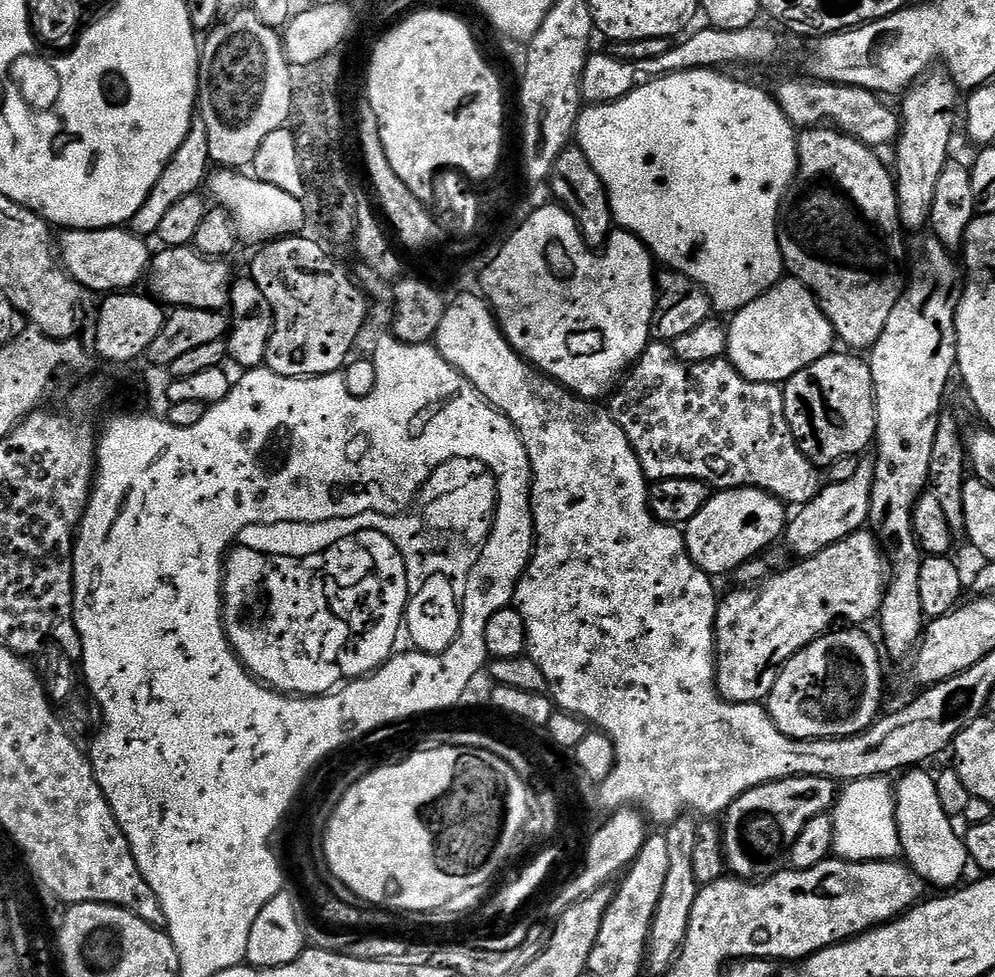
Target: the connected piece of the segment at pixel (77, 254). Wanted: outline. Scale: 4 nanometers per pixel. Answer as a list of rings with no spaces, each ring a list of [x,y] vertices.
[[[127,227],[77,228],[64,230],[58,236],[58,255],[81,288],[89,293],[115,294],[135,289],[136,283],[145,279],[150,267],[150,251],[143,239]]]

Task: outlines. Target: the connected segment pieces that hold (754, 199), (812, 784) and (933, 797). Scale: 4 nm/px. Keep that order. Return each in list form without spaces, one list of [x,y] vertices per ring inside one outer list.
[[[710,68],[675,72],[636,88],[630,94],[609,104],[593,104],[585,107],[576,120],[574,140],[584,151],[586,158],[590,158],[590,166],[598,170],[598,178],[602,178],[606,186],[613,221],[623,231],[633,232],[635,236],[639,236],[659,263],[661,260],[671,271],[686,274],[691,280],[698,282],[698,286],[702,286],[712,299],[713,309],[717,313],[735,314],[750,302],[754,302],[754,298],[770,290],[785,275],[784,256],[780,253],[778,221],[784,197],[788,195],[788,188],[796,178],[798,132],[788,121],[786,114],[782,114],[780,105],[769,93],[767,96],[762,89],[755,88],[744,80],[735,80],[732,76],[723,76],[724,74],[723,71]]]
[[[791,776],[757,788],[748,788],[723,813],[724,863],[733,877],[759,882],[775,876],[789,863],[792,844],[810,818],[825,815],[835,805],[837,781],[830,778]]]
[[[908,770],[895,781],[894,791],[903,859],[925,885],[933,884],[940,888],[936,890],[955,889],[961,883],[959,880],[963,878],[964,871],[970,868],[970,861],[963,835],[959,831],[956,833],[953,817],[942,810],[935,779],[927,776],[924,770]]]

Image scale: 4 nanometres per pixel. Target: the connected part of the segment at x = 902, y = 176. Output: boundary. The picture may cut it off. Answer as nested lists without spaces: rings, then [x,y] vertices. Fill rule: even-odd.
[[[933,71],[916,81],[911,88],[903,93],[904,101],[898,104],[900,118],[900,137],[896,140],[896,168],[894,164],[894,179],[896,181],[896,201],[898,202],[898,214],[900,215],[901,229],[912,232],[920,232],[929,227],[932,219],[932,202],[934,200],[934,186],[938,184],[938,174],[950,163],[948,147],[954,135],[952,129],[952,107],[956,104],[958,89],[952,82],[951,76],[943,71]]]

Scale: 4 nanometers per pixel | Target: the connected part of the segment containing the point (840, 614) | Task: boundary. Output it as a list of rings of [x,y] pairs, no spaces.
[[[861,530],[842,538],[834,546],[796,562],[785,572],[769,575],[755,586],[740,586],[716,606],[716,688],[731,704],[759,704],[767,701],[781,668],[791,656],[810,642],[835,629],[841,622],[860,626],[877,615],[884,601],[886,556],[871,531]]]

